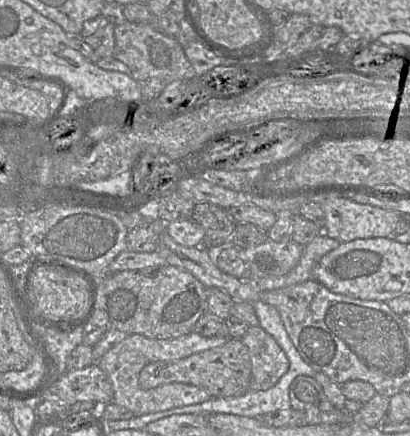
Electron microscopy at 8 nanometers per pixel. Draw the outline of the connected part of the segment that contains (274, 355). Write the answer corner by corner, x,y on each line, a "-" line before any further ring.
260,326
249,327
241,338
251,359
251,391
268,390
287,372
289,360
275,339

